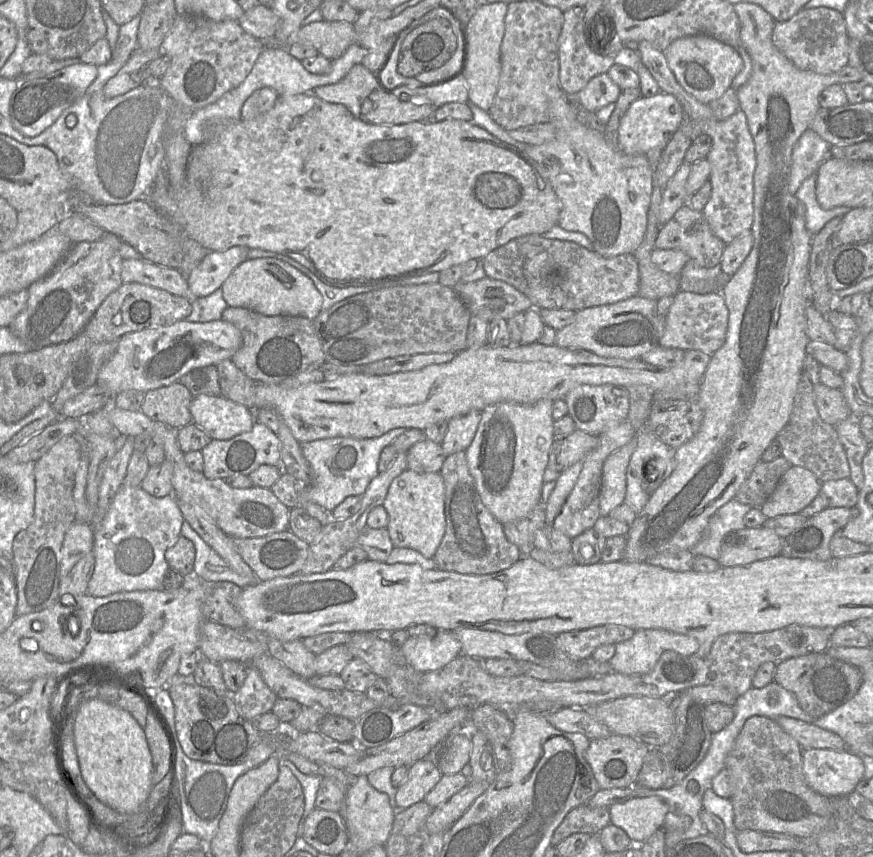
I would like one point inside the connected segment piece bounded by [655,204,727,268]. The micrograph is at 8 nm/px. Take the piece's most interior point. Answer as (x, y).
(688, 230)

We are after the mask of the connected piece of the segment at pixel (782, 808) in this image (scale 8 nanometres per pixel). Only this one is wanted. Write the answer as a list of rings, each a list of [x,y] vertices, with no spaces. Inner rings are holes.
[[[763,716],[746,720],[725,760],[737,831],[784,833],[802,839],[827,825],[831,815],[830,799],[807,785],[802,754],[799,743],[775,720]]]

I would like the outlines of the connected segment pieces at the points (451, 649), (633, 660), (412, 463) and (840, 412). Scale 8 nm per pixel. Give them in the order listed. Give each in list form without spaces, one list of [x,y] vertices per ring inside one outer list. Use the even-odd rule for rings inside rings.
[[[438,630],[435,637],[409,636],[399,648],[407,662],[421,673],[440,669],[462,654],[460,641],[446,630]]]
[[[641,629],[615,647],[615,654],[609,661],[611,671],[641,675],[649,673],[665,651],[690,656],[698,651],[700,644],[689,635],[664,629]]]
[[[422,439],[407,452],[407,469],[419,473],[439,473],[446,454],[441,444]]]
[[[818,382],[813,385],[813,394],[818,413],[824,422],[835,426],[852,415],[841,389]]]

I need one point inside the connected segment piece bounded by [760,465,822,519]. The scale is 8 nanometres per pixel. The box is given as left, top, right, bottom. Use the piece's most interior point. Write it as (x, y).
(797, 488)

